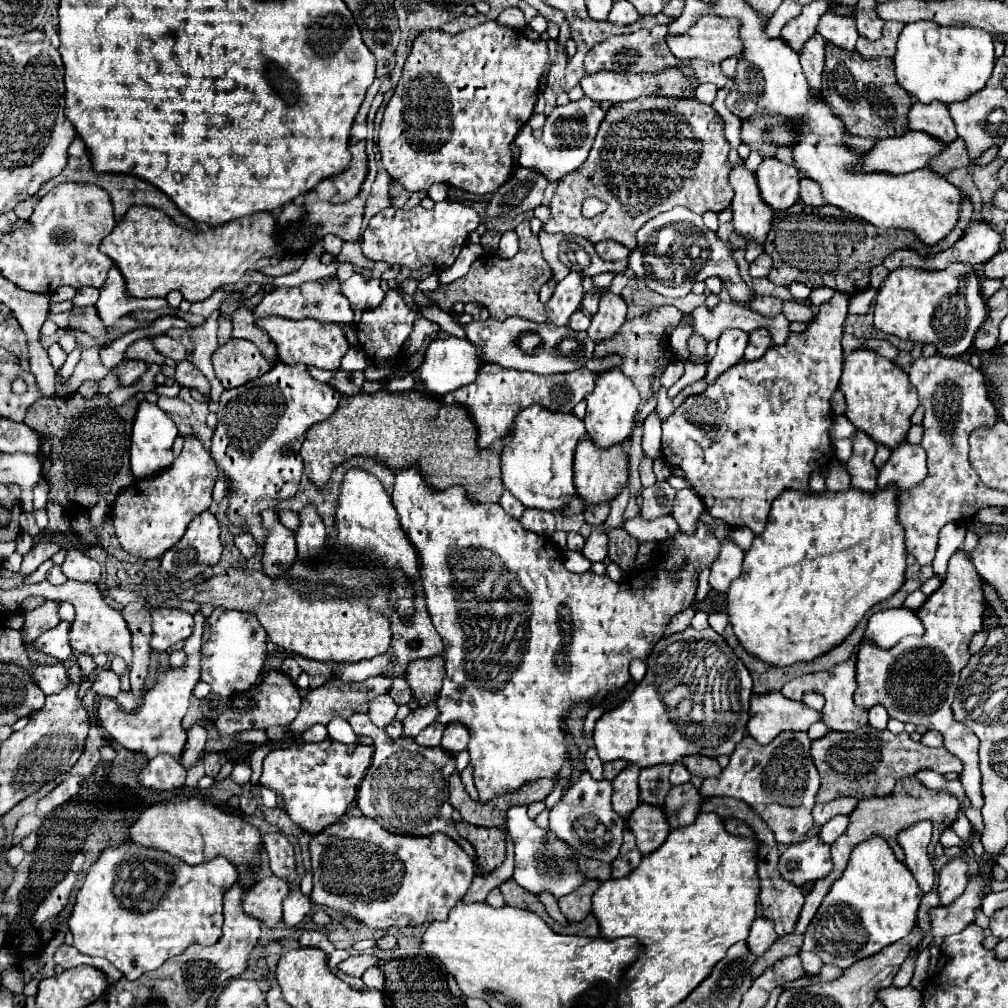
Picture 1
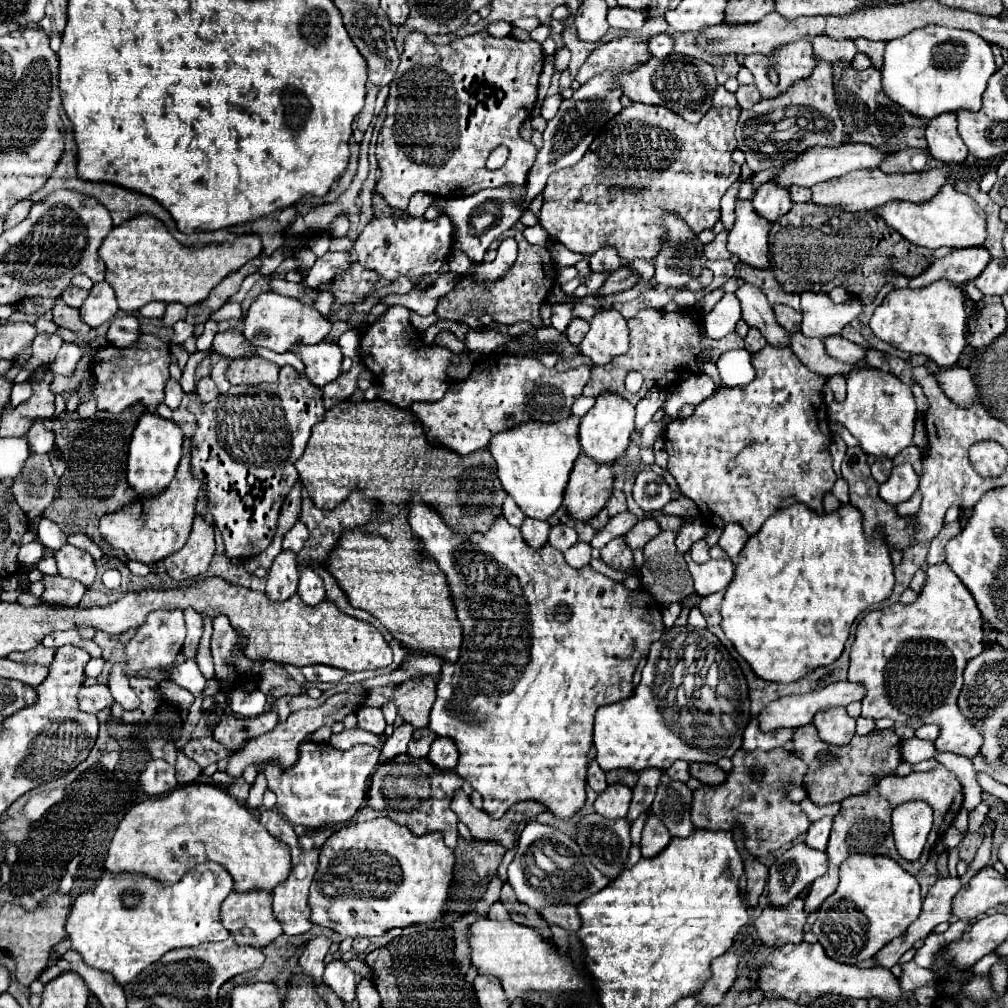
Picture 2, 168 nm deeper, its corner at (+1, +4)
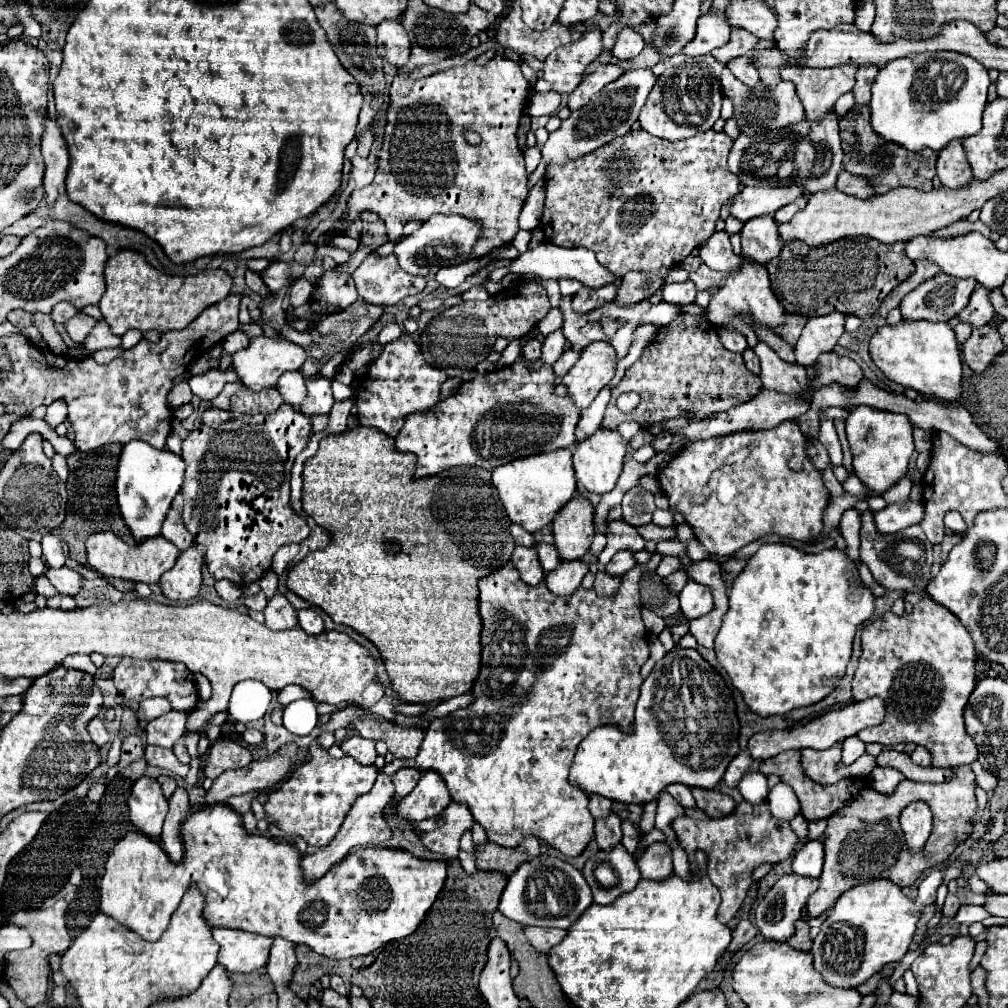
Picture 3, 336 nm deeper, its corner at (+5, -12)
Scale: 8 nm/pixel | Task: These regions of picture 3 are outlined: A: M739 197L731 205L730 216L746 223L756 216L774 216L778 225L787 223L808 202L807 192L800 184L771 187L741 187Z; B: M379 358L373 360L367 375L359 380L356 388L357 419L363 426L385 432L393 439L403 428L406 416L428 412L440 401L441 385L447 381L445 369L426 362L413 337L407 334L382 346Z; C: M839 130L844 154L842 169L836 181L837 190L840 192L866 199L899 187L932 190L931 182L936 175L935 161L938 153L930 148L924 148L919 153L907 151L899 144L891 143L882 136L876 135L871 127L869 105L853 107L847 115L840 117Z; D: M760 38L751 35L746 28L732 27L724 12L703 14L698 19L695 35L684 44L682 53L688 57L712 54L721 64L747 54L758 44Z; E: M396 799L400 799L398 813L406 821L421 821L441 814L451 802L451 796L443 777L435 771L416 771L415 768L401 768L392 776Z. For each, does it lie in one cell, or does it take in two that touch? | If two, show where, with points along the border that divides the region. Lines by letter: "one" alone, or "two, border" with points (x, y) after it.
A: two, border (807, 197), (798, 197), (781, 207), (774, 215)
B: one
C: two, border (842, 169), (844, 168), (852, 174), (862, 176), (874, 188), (875, 194)
D: two, border (731, 26), (727, 41), (709, 53)
E: two, border (422, 771), (417, 783), (400, 799)

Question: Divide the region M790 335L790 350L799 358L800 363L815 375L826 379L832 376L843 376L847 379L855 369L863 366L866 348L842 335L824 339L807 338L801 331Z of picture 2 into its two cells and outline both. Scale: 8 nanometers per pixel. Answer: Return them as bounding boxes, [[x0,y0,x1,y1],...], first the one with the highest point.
[[790,331,863,379],[822,335,866,364]]

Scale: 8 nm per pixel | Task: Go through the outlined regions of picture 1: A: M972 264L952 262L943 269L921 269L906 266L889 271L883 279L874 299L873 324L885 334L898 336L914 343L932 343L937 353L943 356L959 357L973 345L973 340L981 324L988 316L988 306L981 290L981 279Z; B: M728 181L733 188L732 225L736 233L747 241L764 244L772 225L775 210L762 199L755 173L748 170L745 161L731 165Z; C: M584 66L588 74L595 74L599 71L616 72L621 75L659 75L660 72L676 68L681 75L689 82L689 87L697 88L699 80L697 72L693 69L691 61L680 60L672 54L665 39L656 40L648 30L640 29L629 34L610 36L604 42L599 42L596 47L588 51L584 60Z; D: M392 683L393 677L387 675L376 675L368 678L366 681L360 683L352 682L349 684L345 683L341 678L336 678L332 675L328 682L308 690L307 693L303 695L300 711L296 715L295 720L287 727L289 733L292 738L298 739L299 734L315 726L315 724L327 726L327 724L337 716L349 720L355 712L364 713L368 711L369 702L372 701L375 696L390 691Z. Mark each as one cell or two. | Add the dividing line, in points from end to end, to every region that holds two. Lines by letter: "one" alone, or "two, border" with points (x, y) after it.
A: one
B: one
C: one
D: one

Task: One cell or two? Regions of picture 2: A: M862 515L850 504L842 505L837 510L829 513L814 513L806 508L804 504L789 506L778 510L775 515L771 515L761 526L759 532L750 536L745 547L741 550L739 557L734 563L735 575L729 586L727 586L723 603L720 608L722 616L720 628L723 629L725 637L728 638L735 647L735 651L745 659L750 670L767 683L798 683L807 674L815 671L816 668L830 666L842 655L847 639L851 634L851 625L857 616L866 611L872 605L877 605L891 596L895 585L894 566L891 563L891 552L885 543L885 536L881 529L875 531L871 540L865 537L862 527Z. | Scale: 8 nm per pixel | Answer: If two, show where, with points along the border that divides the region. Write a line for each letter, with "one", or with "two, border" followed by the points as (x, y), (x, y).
A: one

